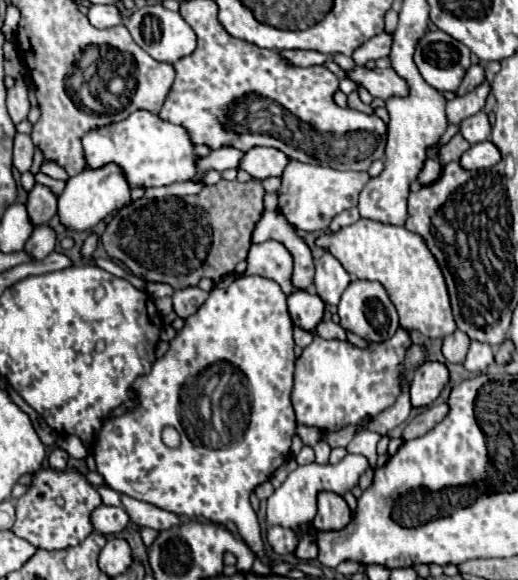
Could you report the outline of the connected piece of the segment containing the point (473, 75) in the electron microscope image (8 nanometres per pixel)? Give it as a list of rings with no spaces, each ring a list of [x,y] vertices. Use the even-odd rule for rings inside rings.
[[[473,64],[467,70],[467,74],[465,74],[465,78],[463,78],[463,82],[461,82],[461,86],[457,88],[455,94],[457,96],[463,96],[463,94],[475,90],[481,82],[485,82],[485,68],[483,68],[483,64]]]

